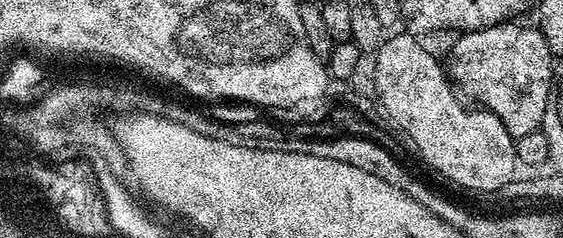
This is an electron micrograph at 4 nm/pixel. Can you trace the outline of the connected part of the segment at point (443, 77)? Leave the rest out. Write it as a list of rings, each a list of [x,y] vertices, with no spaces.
[[[402,31],[398,35],[391,34],[385,38],[377,48],[374,55],[373,75],[379,106],[381,109],[383,107],[389,119],[410,139],[428,169],[437,168],[445,180],[458,186],[503,189],[517,174],[515,140],[501,119],[488,108],[464,109],[441,60],[439,63],[415,39],[417,38],[413,34]]]

